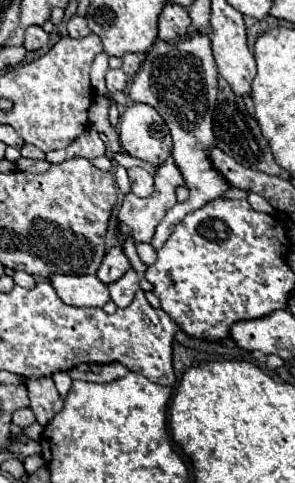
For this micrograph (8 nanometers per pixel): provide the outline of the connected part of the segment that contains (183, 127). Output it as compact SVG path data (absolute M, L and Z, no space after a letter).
M196 33L190 39L184 39L180 43L166 43L166 41L156 41L154 47L146 53L140 71L136 73L132 87L130 87L130 99L146 103L154 107L160 117L164 119L166 127L170 129L174 149L172 149L172 159L176 167L180 169L184 183L190 191L188 199L182 203L176 203L166 217L158 223L156 235L152 239L152 247L160 249L166 239L170 237L172 229L190 213L200 209L202 205L210 203L212 199L224 195L230 185L216 173L208 153L214 149L214 131L212 131L212 113L216 105L216 93L218 93L218 71L216 63L212 57L210 49L210 39L208 35Z

